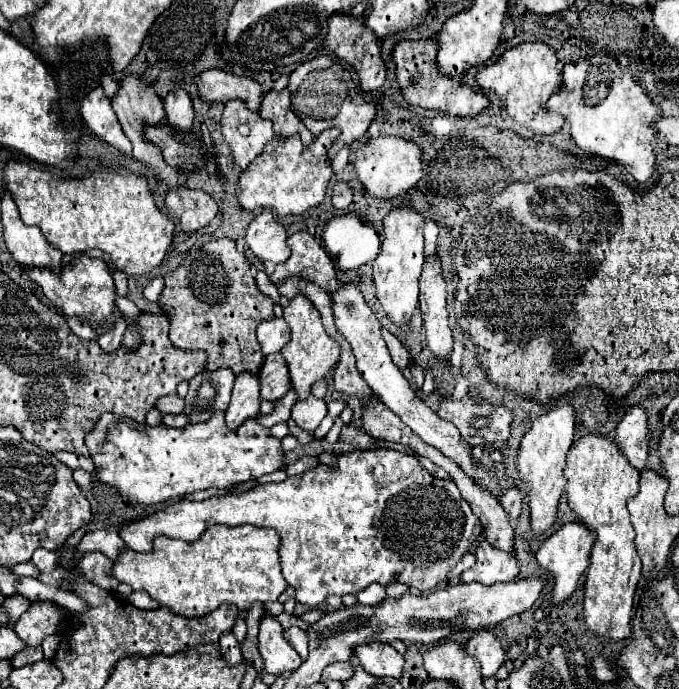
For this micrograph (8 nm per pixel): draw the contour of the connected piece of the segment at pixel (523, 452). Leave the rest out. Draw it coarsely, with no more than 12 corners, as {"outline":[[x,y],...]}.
{"outline":[[574,409],[538,417],[516,455],[530,529],[546,533],[566,487]]}

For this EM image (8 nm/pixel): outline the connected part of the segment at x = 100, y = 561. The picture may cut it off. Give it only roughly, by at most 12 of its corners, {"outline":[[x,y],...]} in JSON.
{"outline":[[100,551],[84,553],[80,569],[88,581],[114,591],[106,575],[112,561]]}

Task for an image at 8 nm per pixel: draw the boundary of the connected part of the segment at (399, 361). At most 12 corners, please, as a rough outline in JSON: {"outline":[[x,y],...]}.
{"outline":[[382,329],[388,351],[400,369],[410,361],[408,351],[388,329]]}

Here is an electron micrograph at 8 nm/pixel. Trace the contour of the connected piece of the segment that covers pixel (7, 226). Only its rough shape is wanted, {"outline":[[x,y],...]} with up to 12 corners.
{"outline":[[2,197],[6,247],[20,267],[60,271],[62,253]]}

